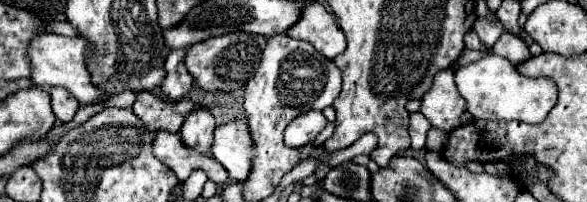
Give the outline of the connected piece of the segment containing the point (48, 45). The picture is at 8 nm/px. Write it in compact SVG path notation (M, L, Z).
M39 34L29 42L27 48L27 56L31 62L31 82L35 86L61 86L65 90L69 90L79 104L87 106L87 104L99 104L105 100L105 94L99 92L99 88L93 88L91 84L91 74L87 72L87 64L83 58L85 52L83 40L79 38L67 38L67 36L57 36L57 34Z

